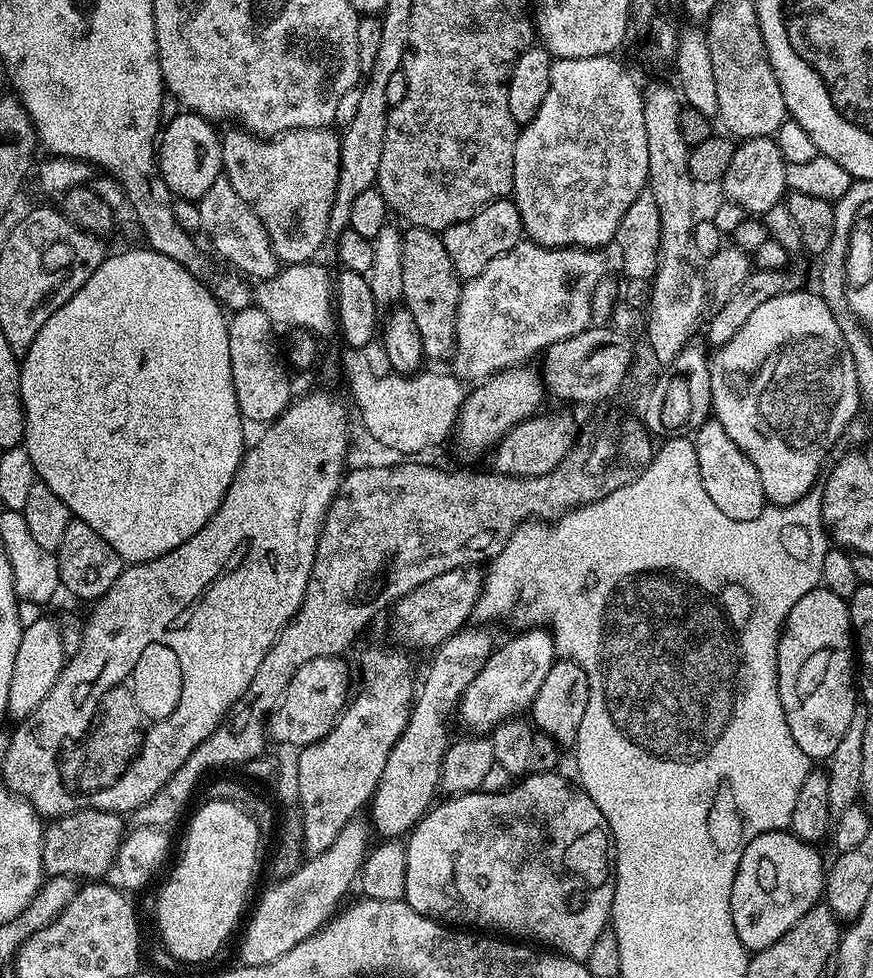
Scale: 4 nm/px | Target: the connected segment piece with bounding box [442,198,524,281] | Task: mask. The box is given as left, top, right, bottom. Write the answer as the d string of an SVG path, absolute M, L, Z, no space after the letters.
M501 198L487 204L481 212L474 214L469 220L458 222L442 233L446 254L450 254L450 262L461 281L482 274L482 270L486 270L489 262L494 262L498 254L506 254L506 250L520 243L523 236L522 218L518 214L515 199L512 198Z

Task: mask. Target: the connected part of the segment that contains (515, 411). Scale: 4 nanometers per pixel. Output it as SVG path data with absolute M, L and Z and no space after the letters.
M528 366L507 368L477 383L477 388L467 393L454 429L454 441L464 455L491 453L507 432L541 411L540 403L546 400L544 381L539 371L530 369Z

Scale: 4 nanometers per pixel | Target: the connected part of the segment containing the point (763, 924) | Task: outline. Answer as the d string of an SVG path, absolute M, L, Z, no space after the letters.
M788 830L756 834L749 840L738 862L738 874L734 874L730 894L732 930L739 947L741 944L748 948L749 953L769 948L800 921L802 914L821 903L826 860L824 864L816 851L813 845L793 836Z

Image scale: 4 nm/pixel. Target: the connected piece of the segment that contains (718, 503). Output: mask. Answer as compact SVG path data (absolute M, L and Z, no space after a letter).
M709 418L694 434L693 444L696 454L696 468L702 478L703 489L709 495L714 506L735 521L754 521L767 507L764 498L762 480L753 462L744 451L735 445L721 423Z

